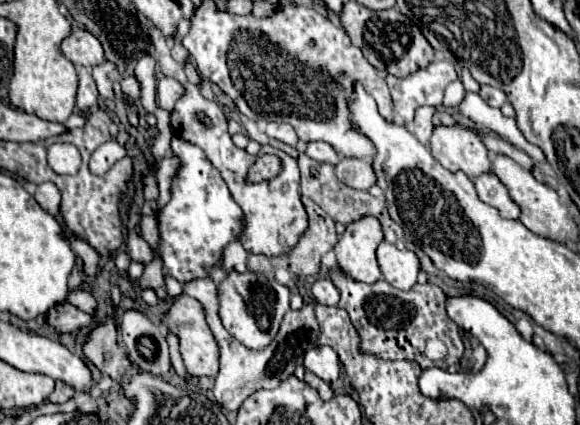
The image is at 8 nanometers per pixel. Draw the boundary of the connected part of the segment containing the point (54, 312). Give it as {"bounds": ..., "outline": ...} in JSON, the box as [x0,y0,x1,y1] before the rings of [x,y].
{"bounds":[47,300,93,334],"outline":[[[67,300],[61,304],[55,304],[47,312],[47,324],[53,326],[59,334],[75,334],[77,330],[81,330],[83,326],[89,326],[91,322],[93,322],[91,314],[81,312]]]}

